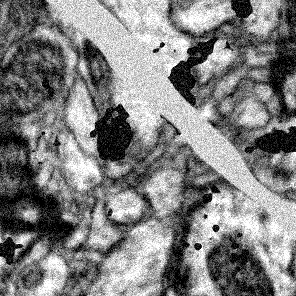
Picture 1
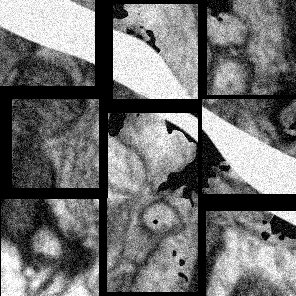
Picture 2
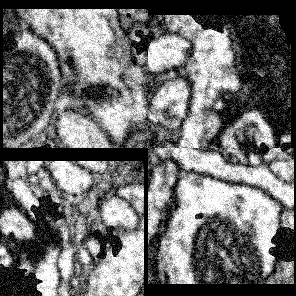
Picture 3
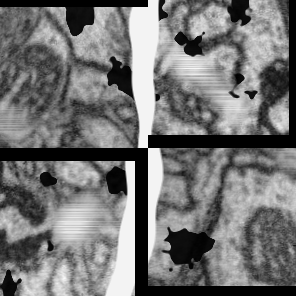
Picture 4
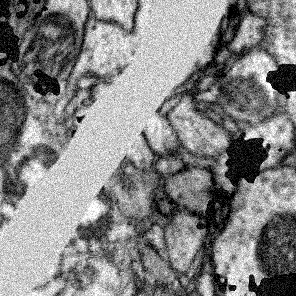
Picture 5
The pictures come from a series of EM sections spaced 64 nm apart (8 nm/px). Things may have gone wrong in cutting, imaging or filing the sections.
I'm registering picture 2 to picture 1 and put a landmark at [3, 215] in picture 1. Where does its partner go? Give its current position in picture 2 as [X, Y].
[22, 250]

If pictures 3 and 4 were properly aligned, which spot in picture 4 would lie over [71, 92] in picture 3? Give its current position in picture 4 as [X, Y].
[81, 87]

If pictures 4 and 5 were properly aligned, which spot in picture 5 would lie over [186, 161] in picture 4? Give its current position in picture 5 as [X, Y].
[198, 162]

